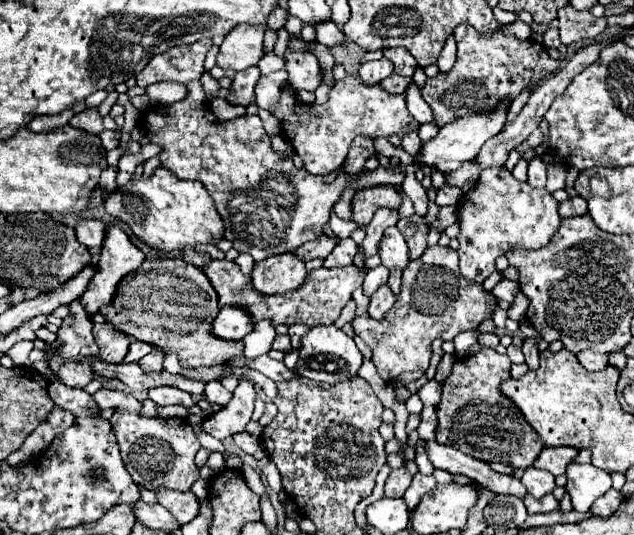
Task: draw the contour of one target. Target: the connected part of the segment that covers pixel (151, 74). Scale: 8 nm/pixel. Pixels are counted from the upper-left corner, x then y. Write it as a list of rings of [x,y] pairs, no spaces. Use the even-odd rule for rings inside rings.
[[[171,47],[169,51],[155,55],[147,67],[135,75],[139,85],[177,81],[187,87],[187,97],[179,103],[165,105],[153,113],[143,113],[139,127],[151,143],[161,147],[159,159],[163,169],[169,169],[181,179],[197,179],[205,185],[225,223],[225,239],[229,239],[239,253],[249,253],[255,261],[265,261],[267,257],[293,251],[323,235],[331,211],[347,187],[353,187],[355,191],[375,185],[399,187],[405,181],[405,171],[401,165],[395,165],[393,169],[363,169],[355,177],[341,171],[335,181],[327,183],[323,175],[295,169],[289,157],[275,153],[259,115],[243,115],[223,122],[217,120],[199,83],[205,61],[205,55],[199,55],[201,51],[207,51],[207,47]]]

